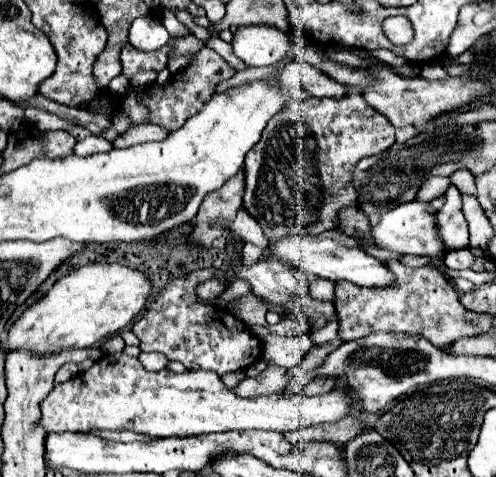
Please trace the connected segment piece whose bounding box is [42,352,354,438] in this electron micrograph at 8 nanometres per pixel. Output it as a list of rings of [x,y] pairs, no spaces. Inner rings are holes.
[[[124,352],[104,354],[100,360],[92,364],[88,372],[82,376],[74,376],[64,384],[56,384],[48,398],[42,402],[42,426],[48,432],[88,432],[90,428],[106,428],[106,430],[132,430],[140,434],[148,434],[152,438],[170,438],[170,436],[196,436],[208,432],[226,432],[226,430],[298,430],[318,424],[330,424],[342,420],[350,414],[354,400],[348,388],[334,388],[322,396],[306,396],[272,392],[254,398],[238,398],[234,396],[220,380],[218,374],[206,370],[186,370],[182,374],[174,374],[170,370],[148,372],[142,368],[138,358],[132,358]]]

